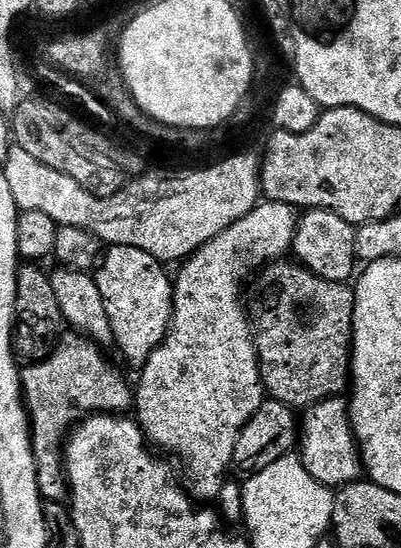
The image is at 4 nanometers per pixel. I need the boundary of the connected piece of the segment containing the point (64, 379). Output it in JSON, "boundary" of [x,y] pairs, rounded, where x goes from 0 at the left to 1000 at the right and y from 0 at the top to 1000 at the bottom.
{"boundary":[[[167,608],[155,613],[150,624],[137,630],[137,642],[127,646],[120,655],[107,657],[102,662],[82,662],[60,668],[52,677],[52,690],[57,695],[57,732],[67,745],[67,763],[77,768],[77,825],[87,836],[87,847],[92,849],[92,885],[97,887],[97,898],[107,903],[110,912],[117,914],[157,914],[170,909],[172,883],[167,880],[167,869],[162,865],[162,854],[157,850],[157,825],[162,821],[162,803],[170,799],[172,788],[190,776],[219,765],[227,757],[304,757],[324,752],[332,743],[332,706],[329,701],[317,701],[317,692],[264,655],[259,635],[249,633],[242,626],[229,626],[224,619],[212,611],[195,608]]]}

